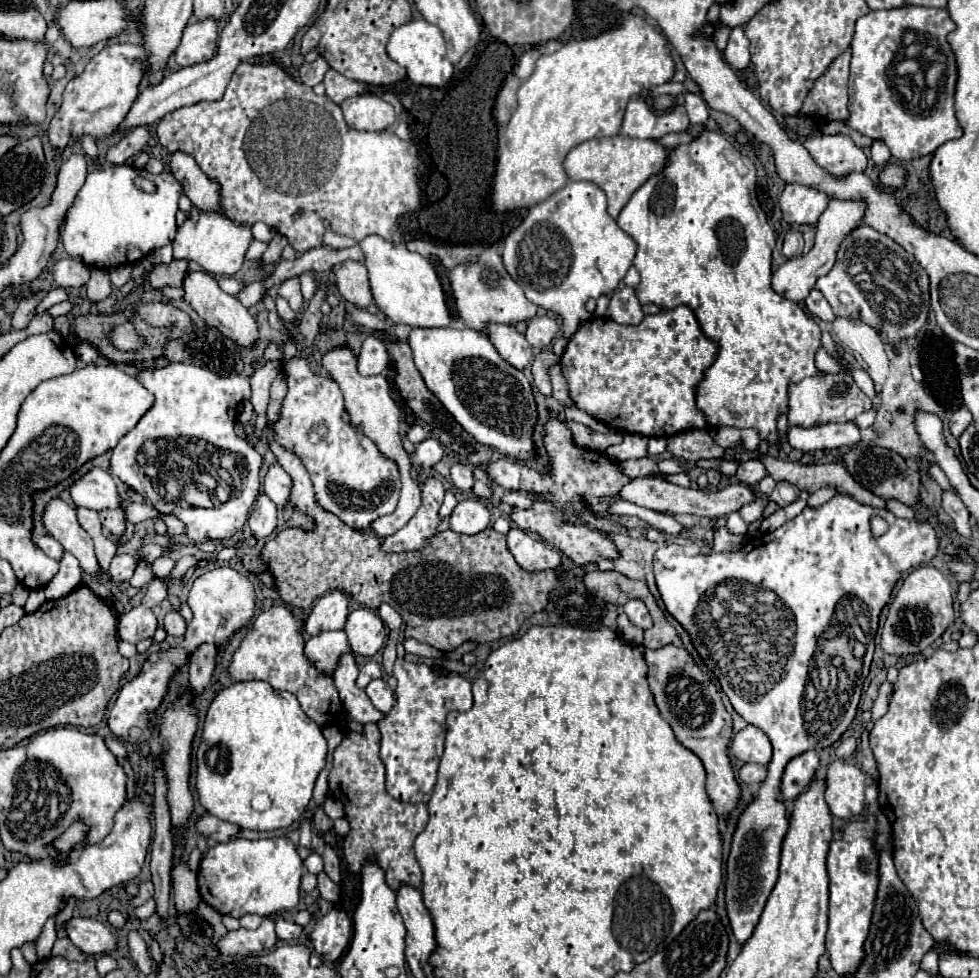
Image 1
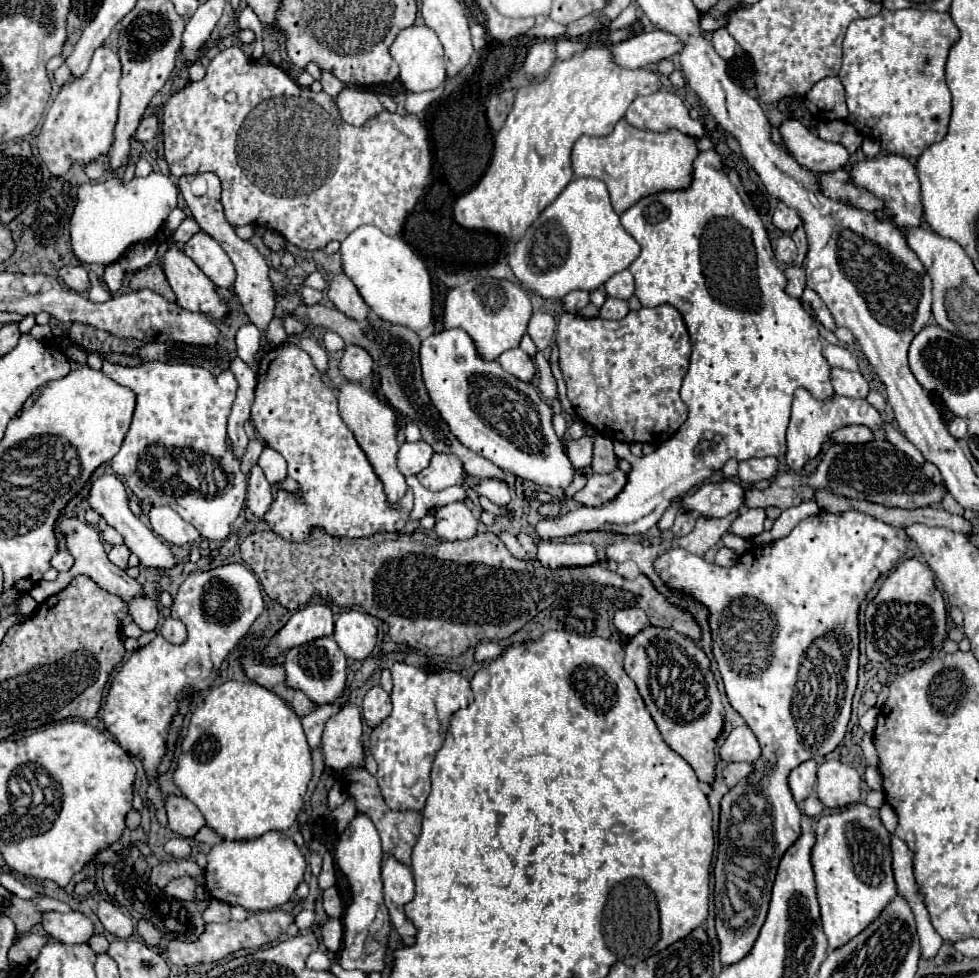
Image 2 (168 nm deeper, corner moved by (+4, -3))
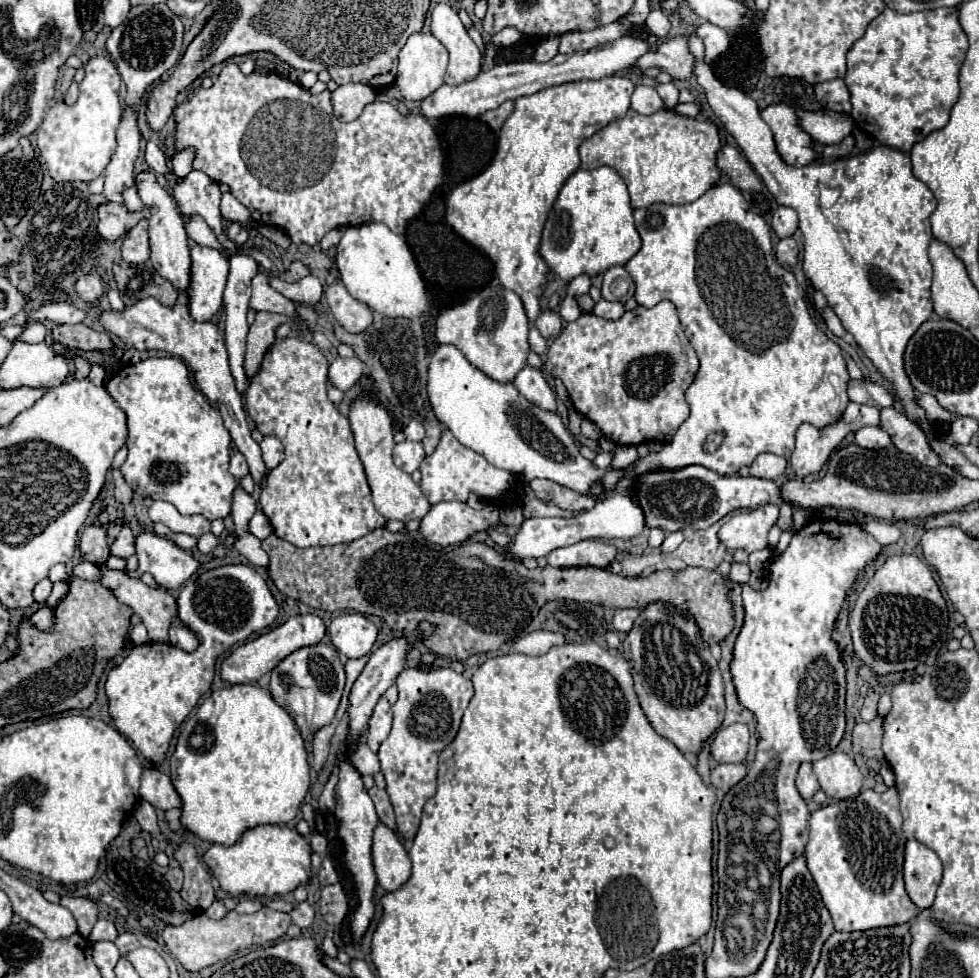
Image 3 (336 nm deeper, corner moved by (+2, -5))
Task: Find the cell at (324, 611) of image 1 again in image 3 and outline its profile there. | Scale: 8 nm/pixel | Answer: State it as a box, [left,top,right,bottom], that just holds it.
[220,612,326,684]

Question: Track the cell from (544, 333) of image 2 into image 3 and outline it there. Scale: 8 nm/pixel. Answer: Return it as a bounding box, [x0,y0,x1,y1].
[534,310,562,338]

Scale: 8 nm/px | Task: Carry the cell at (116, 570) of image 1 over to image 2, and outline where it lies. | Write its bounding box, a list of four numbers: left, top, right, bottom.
[108,544,130,570]

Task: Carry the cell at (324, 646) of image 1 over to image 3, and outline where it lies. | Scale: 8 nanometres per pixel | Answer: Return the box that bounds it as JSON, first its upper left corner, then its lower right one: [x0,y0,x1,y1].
[270,642,346,752]

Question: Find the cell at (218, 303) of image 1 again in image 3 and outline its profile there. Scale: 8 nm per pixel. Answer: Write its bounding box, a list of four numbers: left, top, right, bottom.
[136,172,190,296]

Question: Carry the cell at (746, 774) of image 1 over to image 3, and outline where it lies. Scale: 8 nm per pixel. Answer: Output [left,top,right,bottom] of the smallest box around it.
[712,764,748,792]

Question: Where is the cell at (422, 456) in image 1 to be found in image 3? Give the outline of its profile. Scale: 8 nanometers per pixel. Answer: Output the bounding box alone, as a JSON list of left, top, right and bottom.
[394,442,426,474]

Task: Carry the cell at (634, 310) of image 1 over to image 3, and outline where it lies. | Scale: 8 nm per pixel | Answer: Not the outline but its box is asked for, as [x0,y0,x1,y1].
[594,300,626,320]

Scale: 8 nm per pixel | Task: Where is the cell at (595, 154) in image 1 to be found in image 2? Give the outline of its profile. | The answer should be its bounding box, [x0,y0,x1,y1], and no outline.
[572,118,698,214]

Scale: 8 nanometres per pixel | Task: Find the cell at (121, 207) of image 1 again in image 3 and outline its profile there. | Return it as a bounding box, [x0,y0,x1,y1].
[96,202,150,244]

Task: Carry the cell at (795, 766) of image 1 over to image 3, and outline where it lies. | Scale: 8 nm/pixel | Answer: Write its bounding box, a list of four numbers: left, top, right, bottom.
[796,762,820,800]

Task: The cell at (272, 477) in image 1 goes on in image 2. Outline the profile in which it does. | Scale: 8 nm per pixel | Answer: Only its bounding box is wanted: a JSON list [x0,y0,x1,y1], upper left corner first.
[258,442,286,486]

